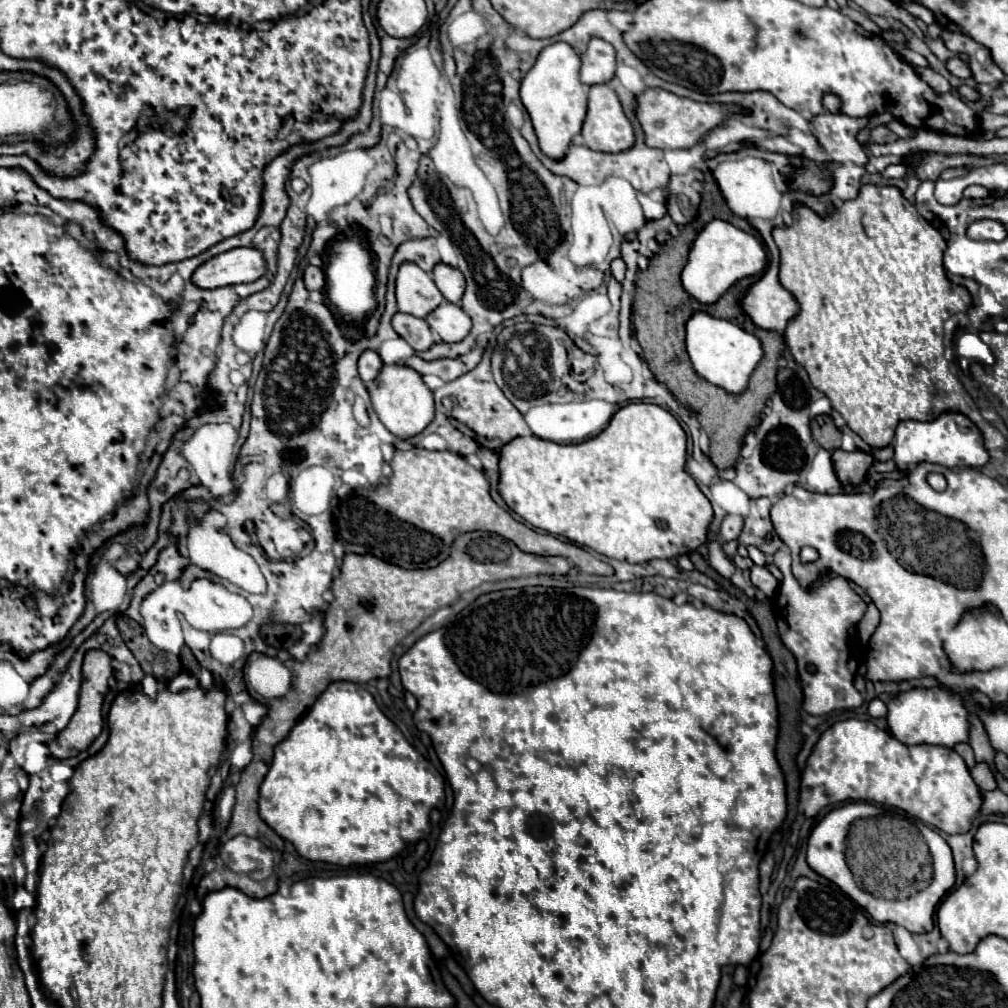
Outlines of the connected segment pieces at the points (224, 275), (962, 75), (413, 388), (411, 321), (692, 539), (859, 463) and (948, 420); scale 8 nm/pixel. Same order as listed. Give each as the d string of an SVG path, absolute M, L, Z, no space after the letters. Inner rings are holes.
M237 247L225 251L193 273L193 283L203 289L215 289L235 283L251 283L267 271L265 257L255 247Z
M959 57L949 59L949 61L947 61L947 69L949 69L953 75L957 75L959 79L967 79L967 77L973 75L971 69L969 69L969 65L967 65L963 59L959 59Z
M385 365L379 377L371 385L367 385L367 389L371 395L373 409L379 415L381 423L399 439L415 437L433 421L433 415L435 415L433 393L427 389L421 375L409 367Z
M395 313L393 317L393 329L415 349L415 351L427 351L435 339L425 319L407 315L407 313Z
M629 403L613 415L605 431L577 445L559 445L537 439L535 435L517 437L507 443L501 449L499 461L499 493L509 509L525 523L551 535L565 537L573 545L589 547L601 555L627 563L673 559L703 545L713 519L711 503L685 471L685 457L685 431L669 411L651 403Z
M833 451L833 467L843 485L859 485L865 479L871 461L873 457L863 451Z
M943 413L935 421L901 421L895 439L895 465L899 471L911 469L923 461L945 467L983 467L989 461L989 453L983 447L981 432L961 413Z

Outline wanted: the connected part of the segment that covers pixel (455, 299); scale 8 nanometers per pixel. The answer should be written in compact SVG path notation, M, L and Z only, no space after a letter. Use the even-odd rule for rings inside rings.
M439 263L433 269L433 281L437 285L437 289L441 291L441 295L451 301L451 303L459 303L463 293L465 293L465 277L459 269L449 267Z

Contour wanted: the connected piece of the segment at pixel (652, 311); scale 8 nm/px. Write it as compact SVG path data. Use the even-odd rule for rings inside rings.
M689 223L687 227L683 227L679 237L673 237L663 247L663 251L657 257L651 259L653 265L649 265L647 271L639 273L637 291L635 291L633 327L635 327L635 337L637 337L639 345L641 345L641 349L643 349L645 361L647 361L653 377L659 383L663 383L681 405L685 405L685 407L689 407L693 411L693 415L697 417L701 429L709 435L709 441L711 441L709 457L711 457L713 465L717 469L731 469L735 465L737 457L739 457L739 449L741 449L741 443L743 443L745 435L753 427L759 425L765 401L777 389L777 381L775 381L775 375L777 375L777 351L779 351L779 357L781 357L785 341L783 341L783 335L777 333L777 331L765 331L765 329L755 327L751 317L741 307L741 297L745 295L747 287L751 287L757 279L741 279L741 281L737 281L713 305L701 305L699 301L695 301L693 297L689 297L685 293L685 289L681 287L679 271L687 263L687 253L689 253L689 247L693 245L693 239L695 239L695 223ZM693 311L705 311L705 313L709 313L713 317L729 319L729 321L737 323L739 327L745 327L747 331L753 331L753 335L757 335L761 339L765 355L763 355L761 363L757 365L757 371L753 371L753 375L749 379L749 387L745 389L745 393L729 395L723 389L707 383L705 379L701 379L693 371L691 361L689 361L687 351L685 351L685 321L691 317Z

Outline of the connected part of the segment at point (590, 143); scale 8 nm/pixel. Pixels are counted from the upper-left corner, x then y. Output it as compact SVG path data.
M593 85L589 89L589 109L581 135L589 149L601 153L617 153L633 147L633 125L609 85Z

